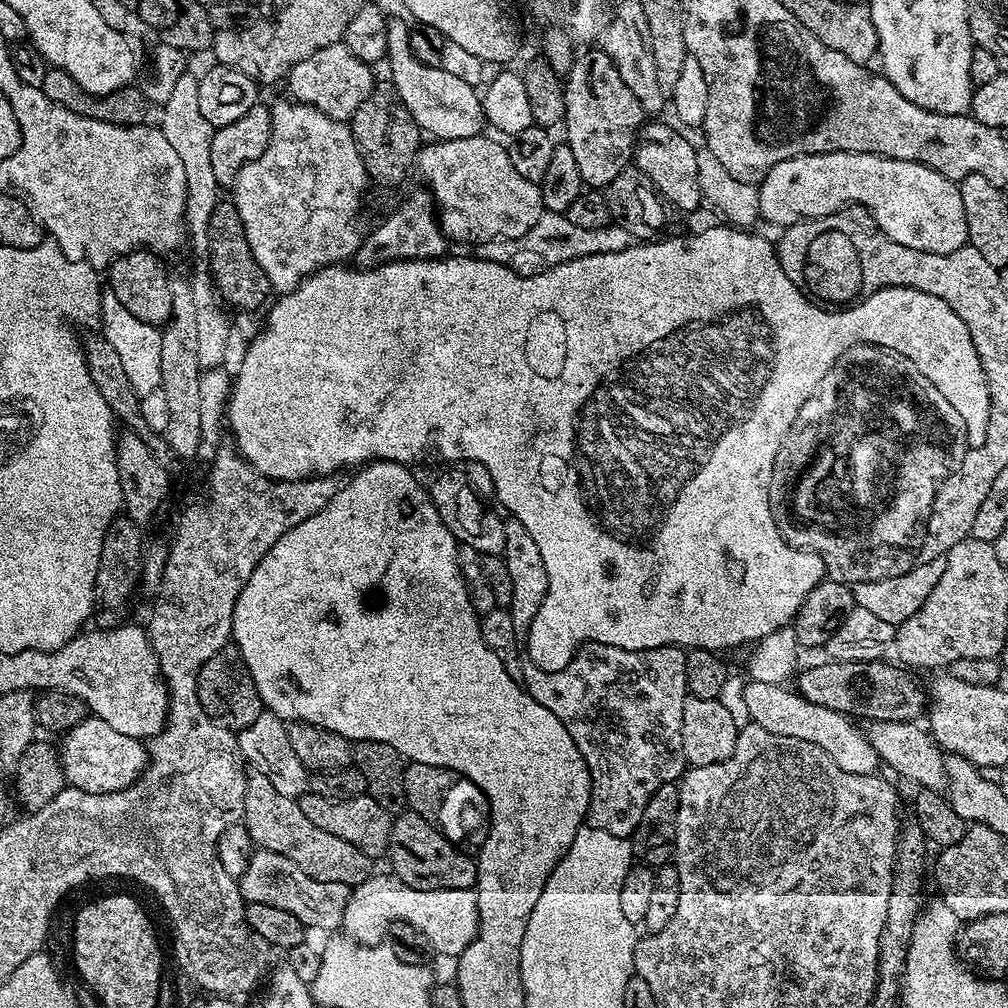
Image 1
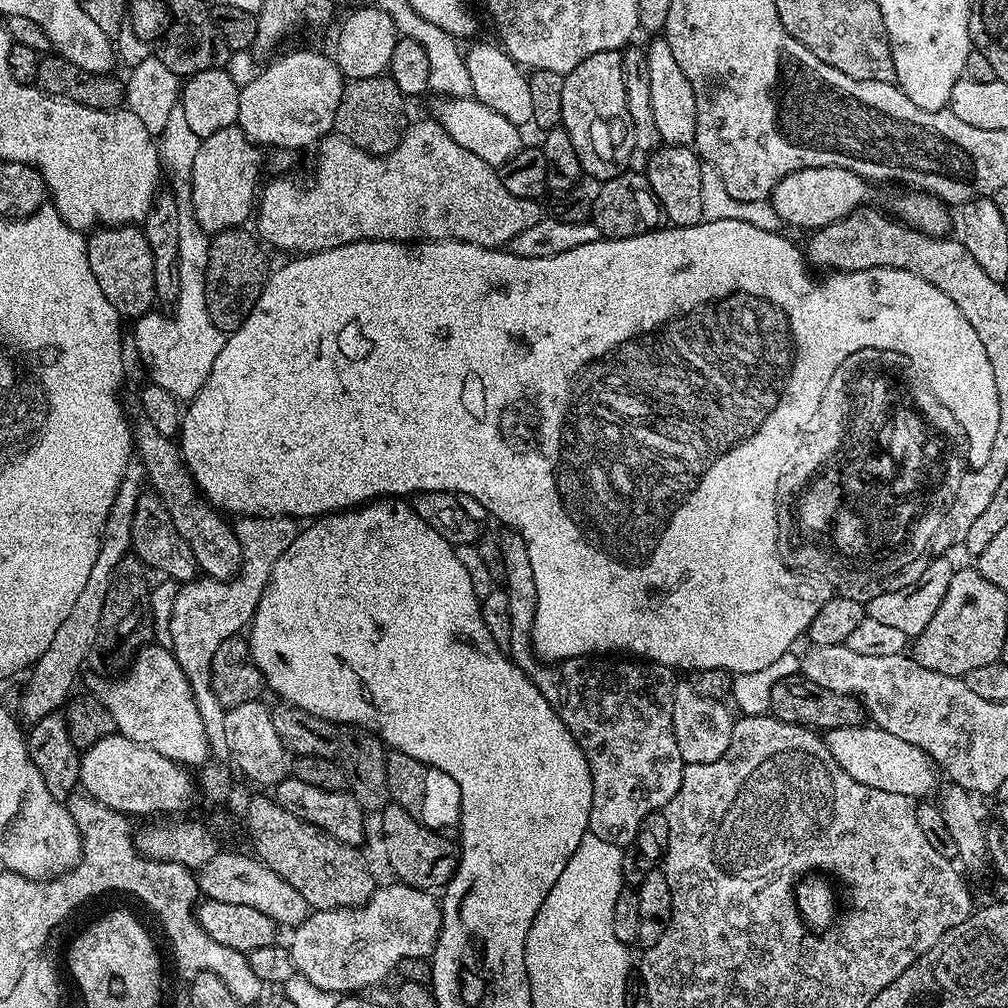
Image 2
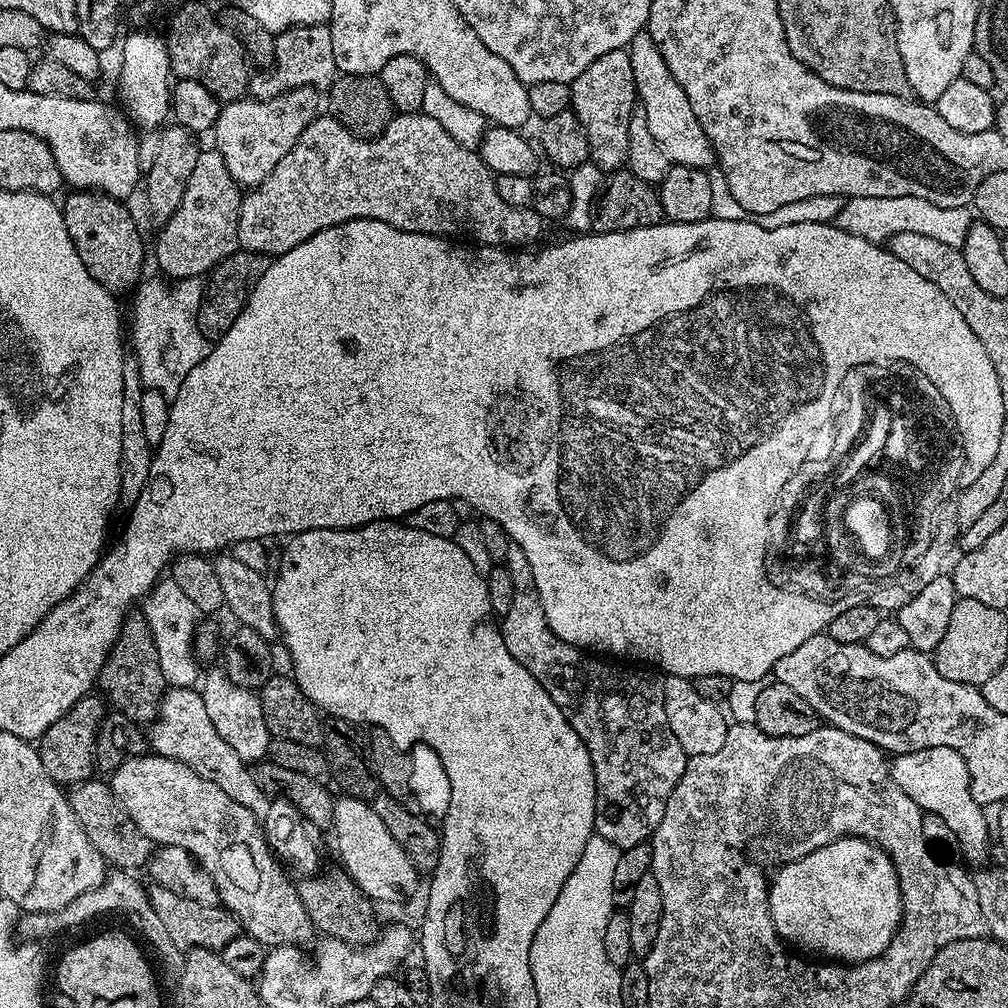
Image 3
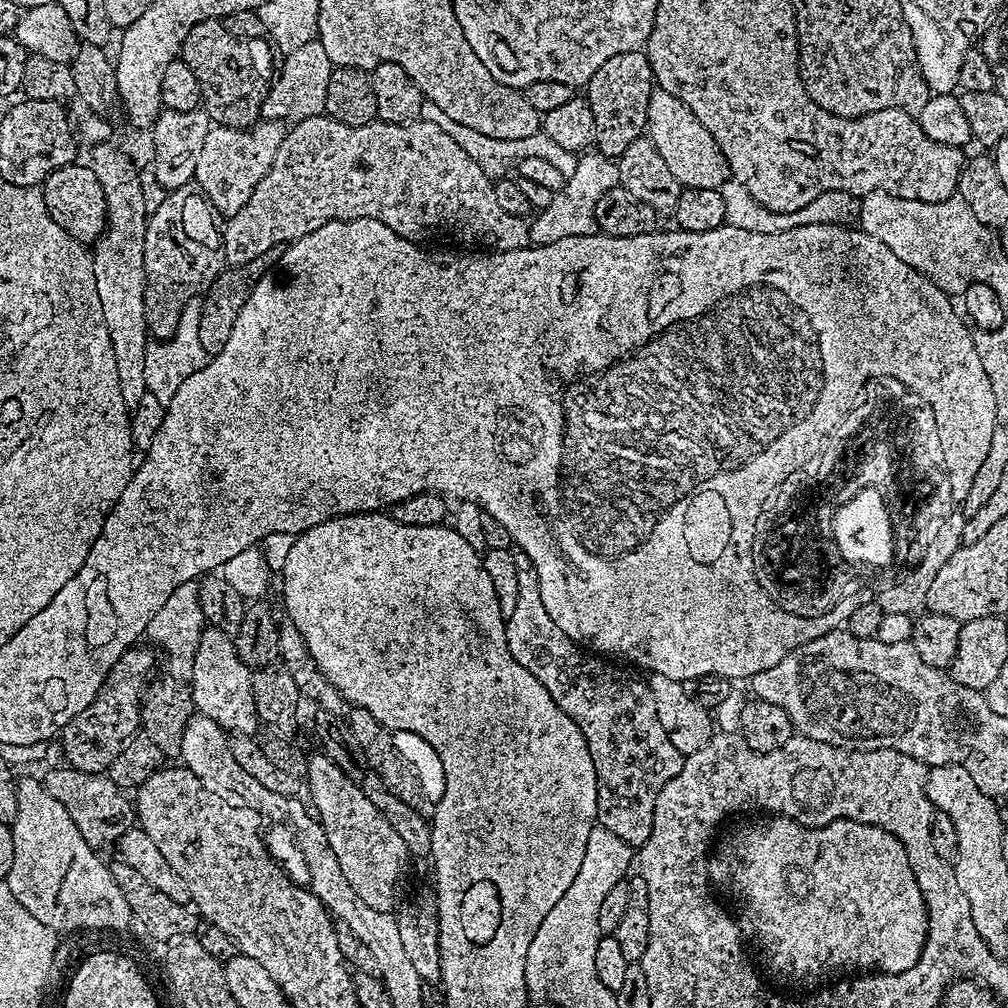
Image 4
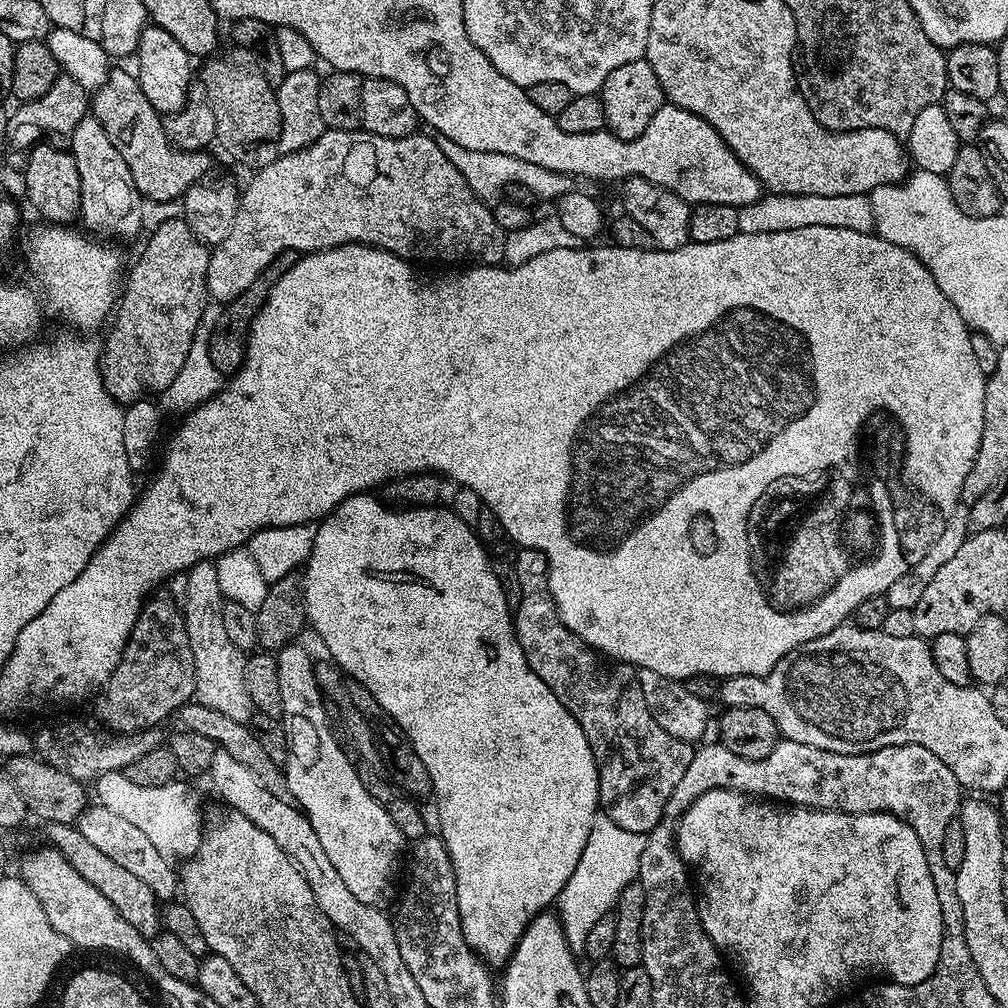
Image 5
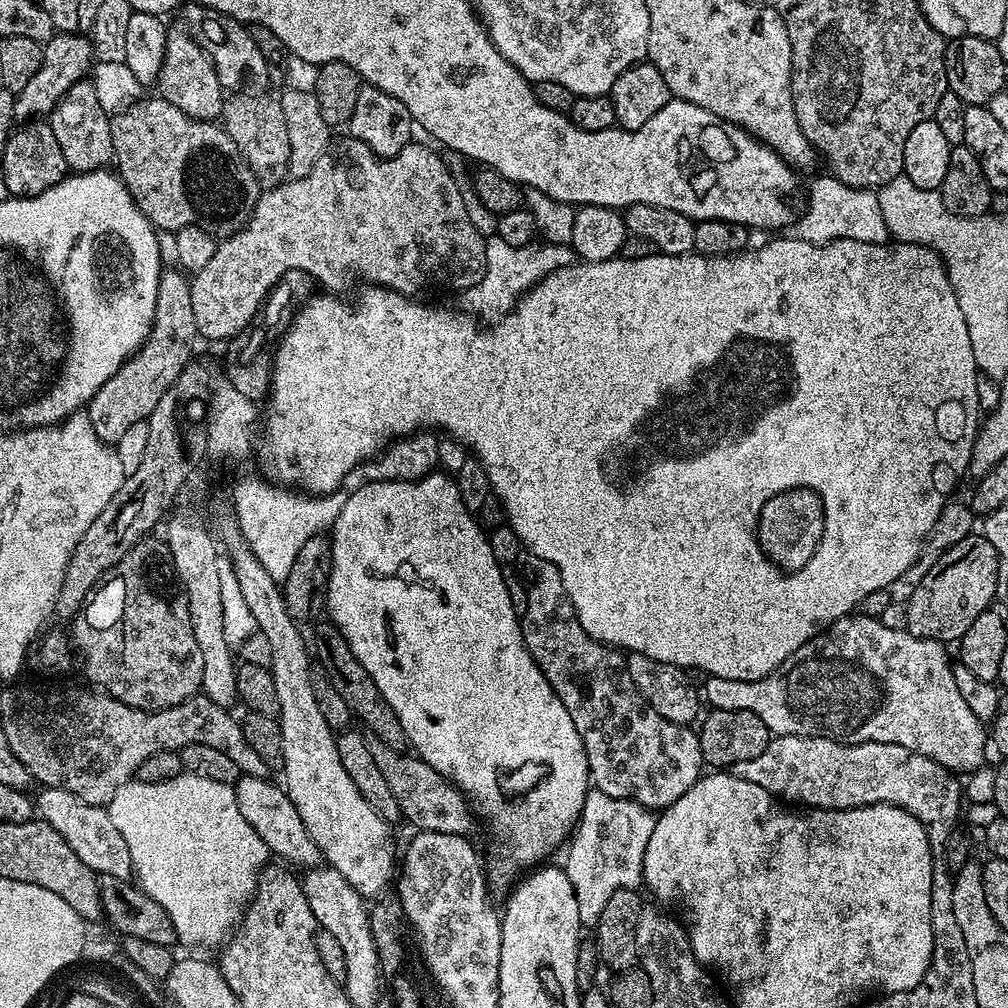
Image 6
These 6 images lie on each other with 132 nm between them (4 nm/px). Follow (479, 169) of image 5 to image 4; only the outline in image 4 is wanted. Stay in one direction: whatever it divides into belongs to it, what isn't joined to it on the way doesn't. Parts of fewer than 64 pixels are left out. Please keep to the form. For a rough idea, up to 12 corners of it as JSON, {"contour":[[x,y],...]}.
{"contour":[[422,104],[420,119],[440,126],[482,172],[507,177],[518,162],[540,158],[565,179],[577,153],[542,130],[522,139],[498,139]]}

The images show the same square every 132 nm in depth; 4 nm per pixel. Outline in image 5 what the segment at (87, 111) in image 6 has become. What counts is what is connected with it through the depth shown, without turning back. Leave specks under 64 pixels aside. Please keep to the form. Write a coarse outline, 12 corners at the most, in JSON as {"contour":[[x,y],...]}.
{"contour":[[96,117],[68,137],[80,218],[98,236],[142,230],[130,166]]}

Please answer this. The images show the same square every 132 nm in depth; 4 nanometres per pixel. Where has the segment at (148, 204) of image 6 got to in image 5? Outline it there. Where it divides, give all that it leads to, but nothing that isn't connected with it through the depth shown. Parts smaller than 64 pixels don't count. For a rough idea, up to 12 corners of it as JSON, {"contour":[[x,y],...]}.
{"contour":[[129,69],[90,112],[144,198],[175,201],[212,168],[174,147]]}

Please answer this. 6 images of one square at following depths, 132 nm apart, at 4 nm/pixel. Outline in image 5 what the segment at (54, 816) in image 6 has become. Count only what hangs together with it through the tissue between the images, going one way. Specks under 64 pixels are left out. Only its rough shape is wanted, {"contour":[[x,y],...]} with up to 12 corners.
{"contour":[[103,806],[78,827],[86,842],[146,882],[177,899],[177,871],[151,836]]}

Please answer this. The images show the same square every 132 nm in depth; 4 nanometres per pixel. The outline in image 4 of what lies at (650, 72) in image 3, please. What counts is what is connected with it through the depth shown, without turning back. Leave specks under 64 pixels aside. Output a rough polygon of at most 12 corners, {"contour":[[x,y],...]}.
{"contour":[[653,87],[648,139],[684,188],[719,188],[728,163],[674,94]]}

